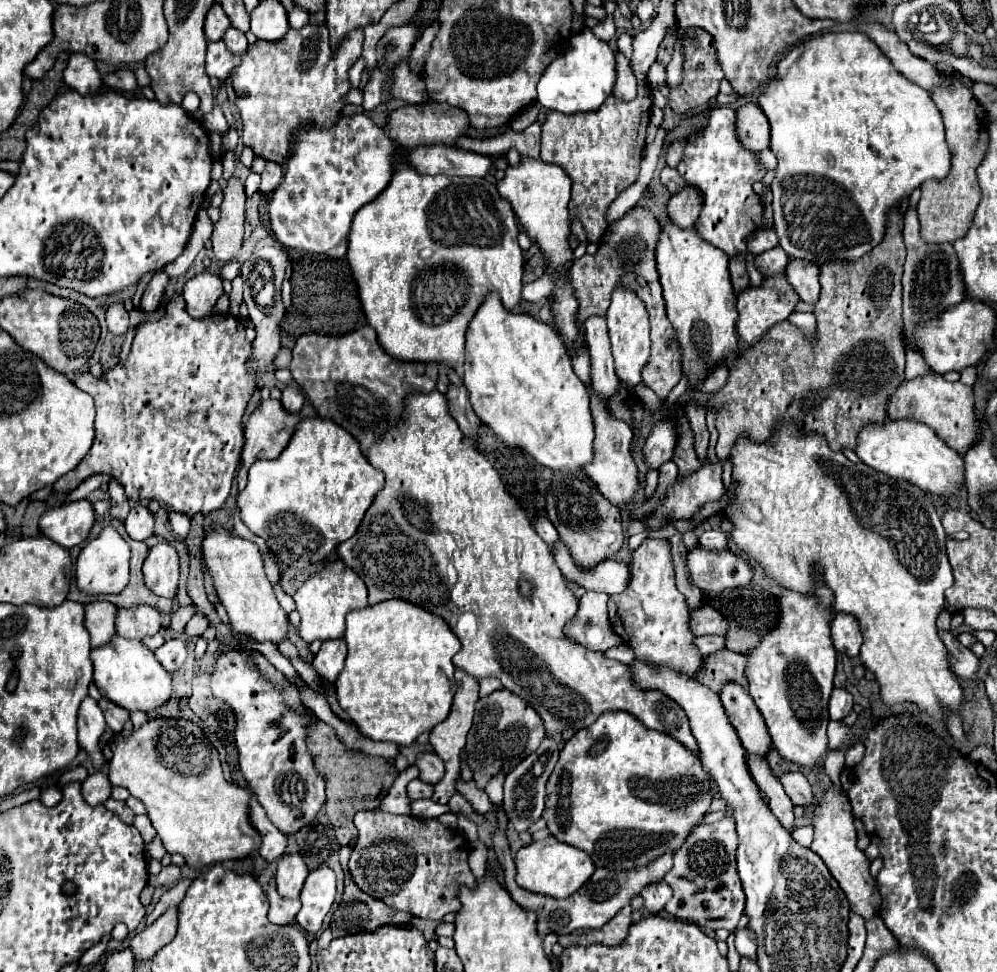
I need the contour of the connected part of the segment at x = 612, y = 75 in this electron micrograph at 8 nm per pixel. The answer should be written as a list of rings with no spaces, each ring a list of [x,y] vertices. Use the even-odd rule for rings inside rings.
[[[582,30],[572,36],[570,46],[564,54],[550,62],[538,82],[538,102],[546,110],[558,110],[564,114],[592,112],[602,106],[602,102],[612,94],[616,80],[616,60],[614,50],[590,30]]]

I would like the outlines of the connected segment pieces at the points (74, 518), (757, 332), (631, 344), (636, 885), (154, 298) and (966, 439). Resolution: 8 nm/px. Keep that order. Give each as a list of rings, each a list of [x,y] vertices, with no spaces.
[[[78,500],[72,504],[62,504],[58,508],[46,510],[40,518],[42,536],[60,544],[62,548],[72,548],[86,540],[94,524],[94,508],[88,500]]]
[[[784,276],[764,278],[760,286],[750,286],[750,288],[746,288],[746,290],[742,290],[742,292],[738,294],[738,302],[736,302],[736,310],[738,310],[736,332],[738,332],[738,336],[740,336],[746,344],[756,342],[770,326],[786,320],[788,314],[794,310],[794,306],[796,306],[798,300],[800,300],[798,294],[796,294],[794,288],[786,282]]]
[[[618,284],[612,292],[612,302],[606,312],[606,320],[612,340],[616,376],[626,384],[636,386],[642,382],[640,372],[650,356],[650,328],[648,328],[648,312],[644,308],[644,302],[632,290],[626,290],[626,286]]]
[[[498,824],[494,828],[494,836],[492,836],[492,848],[500,860],[500,866],[504,868],[504,884],[510,892],[510,896],[526,910],[536,912],[538,916],[538,932],[542,936],[546,934],[570,934],[578,928],[602,928],[622,906],[630,904],[632,896],[640,894],[640,890],[644,890],[644,886],[652,884],[652,882],[660,882],[664,880],[664,874],[672,868],[672,852],[662,854],[660,858],[656,858],[654,862],[650,862],[650,866],[640,866],[640,868],[632,868],[632,870],[604,870],[598,868],[592,878],[572,896],[568,898],[552,898],[552,896],[544,896],[544,894],[536,894],[530,890],[524,890],[516,884],[516,864],[514,864],[514,856],[510,852],[510,842],[506,838],[506,830],[500,830]]]
[[[160,270],[152,276],[152,280],[148,282],[148,286],[146,286],[144,294],[142,294],[142,300],[140,300],[140,308],[144,312],[154,312],[158,308],[166,284],[168,284],[168,274],[164,270]]]
[[[924,374],[914,380],[904,380],[888,398],[886,414],[890,420],[912,418],[928,424],[940,440],[944,440],[956,452],[964,452],[980,436],[980,426],[974,416],[974,392],[962,382],[948,382],[938,374]]]

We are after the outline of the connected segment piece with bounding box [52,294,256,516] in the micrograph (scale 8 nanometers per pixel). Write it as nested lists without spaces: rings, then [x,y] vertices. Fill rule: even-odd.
[[[174,294],[168,300],[166,316],[162,320],[158,320],[158,322],[146,322],[146,324],[138,326],[136,338],[132,342],[132,350],[130,350],[128,360],[124,364],[114,366],[110,372],[106,372],[100,378],[94,378],[90,372],[84,372],[84,374],[76,376],[72,380],[80,390],[88,392],[94,398],[94,404],[96,404],[96,438],[94,438],[94,444],[92,444],[90,452],[86,454],[86,458],[70,474],[66,474],[66,478],[60,478],[58,482],[54,482],[52,490],[54,492],[72,492],[80,482],[84,482],[92,474],[110,474],[110,476],[114,476],[124,486],[126,496],[130,500],[158,500],[162,504],[170,504],[174,510],[178,510],[178,512],[182,512],[186,516],[208,514],[208,512],[218,510],[226,502],[226,498],[230,494],[234,472],[238,470],[240,460],[242,460],[242,448],[244,448],[242,416],[244,416],[246,404],[252,398],[254,386],[256,386],[254,384],[254,376],[250,374],[250,370],[246,366],[246,362],[250,362],[250,360],[252,360],[252,344],[246,340],[244,326],[234,316],[230,316],[230,314],[226,314],[226,316],[224,314],[212,314],[208,318],[194,320],[194,318],[190,318],[186,314],[182,296]],[[104,380],[106,380],[106,446],[104,446]]]

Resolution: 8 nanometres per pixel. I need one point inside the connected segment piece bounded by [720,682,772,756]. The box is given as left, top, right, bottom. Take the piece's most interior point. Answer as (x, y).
(747, 721)

